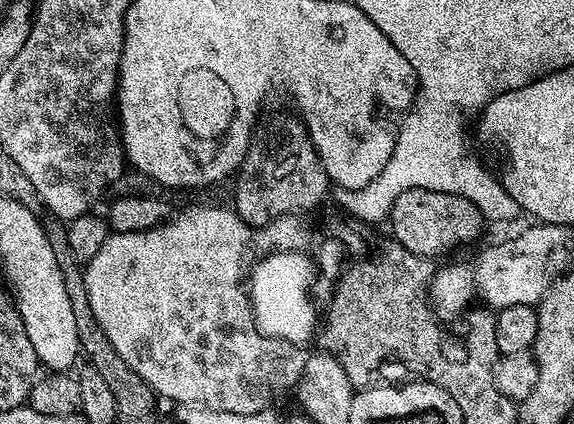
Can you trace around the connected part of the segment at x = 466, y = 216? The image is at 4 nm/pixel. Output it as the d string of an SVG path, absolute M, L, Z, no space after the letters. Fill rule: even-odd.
M425 189L402 191L394 199L388 212L387 224L392 224L395 244L415 257L436 259L439 253L448 253L459 245L468 245L486 226L486 218L472 202L453 193L439 193Z

